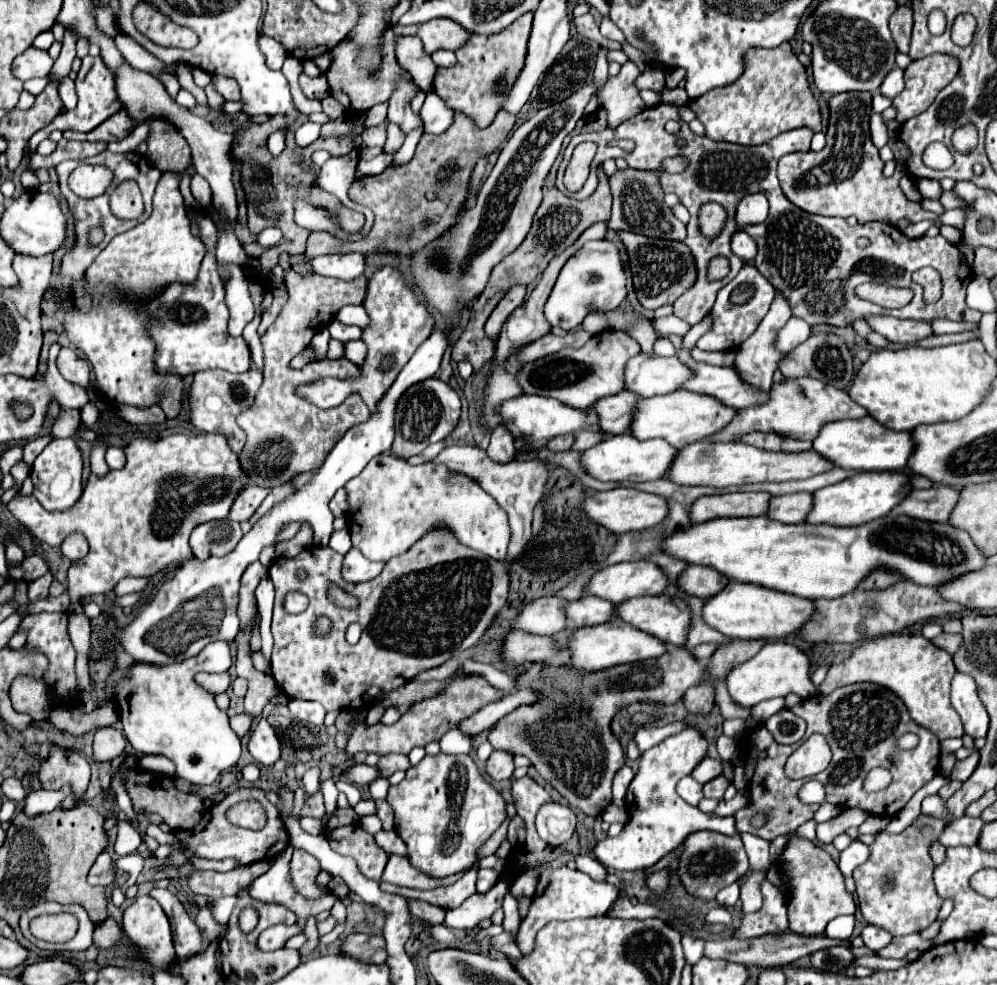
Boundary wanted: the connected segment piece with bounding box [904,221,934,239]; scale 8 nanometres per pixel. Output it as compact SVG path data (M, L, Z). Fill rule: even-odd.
M920 221L920 223L916 223L916 225L910 225L904 233L908 235L908 237L922 237L926 231L928 231L928 227L932 227L934 225L934 221Z

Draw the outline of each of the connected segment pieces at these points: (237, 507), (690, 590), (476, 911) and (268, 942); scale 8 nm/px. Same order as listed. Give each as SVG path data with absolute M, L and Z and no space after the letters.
M248 485L240 495L238 495L238 499L234 501L234 505L232 505L232 509L230 509L230 519L236 522L248 521L252 515L254 515L254 511L258 509L258 505L266 499L266 495L268 495L270 491L264 491L264 487L256 487L256 485Z
M688 565L688 569L680 575L678 581L688 595L698 595L702 599L720 593L728 585L728 579L724 579L724 575L716 575L712 567L696 567L696 565Z
M502 875L500 881L484 895L474 893L472 897L468 897L460 907L446 911L446 927L454 927L454 929L476 929L478 923L482 919L490 919L492 913L502 907L502 897L506 895L508 887L512 885L512 875Z
M274 925L274 927L268 927L260 933L258 941L256 941L256 947L260 947L260 951L276 951L284 945L284 941L292 935L300 933L296 925Z

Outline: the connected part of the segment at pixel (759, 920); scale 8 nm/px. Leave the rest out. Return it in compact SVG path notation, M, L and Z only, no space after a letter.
M768 881L762 883L764 905L756 913L748 913L742 919L742 925L736 929L736 937L760 937L764 933L784 933L788 929L784 897Z

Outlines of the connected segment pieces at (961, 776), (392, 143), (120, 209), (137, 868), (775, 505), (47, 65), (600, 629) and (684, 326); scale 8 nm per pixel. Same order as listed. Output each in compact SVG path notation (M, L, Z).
M978 752L973 753L964 760L959 760L958 763L954 765L954 769L952 769L952 779L962 783L968 780L968 778L972 775L972 771L976 769L978 761L980 761Z
M390 123L384 151L398 151L402 147L402 143L404 143L404 133L400 131L400 127L396 127L396 123Z
M134 181L120 183L110 197L110 209L120 219L140 217L140 213L144 211L144 203L142 203L142 195L140 195L138 185Z
M139 854L121 856L116 861L117 869L127 872L130 877L127 880L126 884L121 886L123 893L128 887L130 887L130 885L136 884L136 880L143 869L144 862L145 858L143 858Z
M790 493L770 499L768 517L780 523L802 523L808 517L808 511L812 511L812 493Z
M28 47L22 55L18 55L14 59L12 71L14 71L14 75L18 79L28 81L32 77L48 77L52 65L54 65L54 59L50 57L48 51L36 49L36 47Z
M612 619L612 621L596 625L596 627L578 629L572 635L568 649L572 651L570 665L578 667L580 671L598 671L598 669L606 669L606 667L614 667L614 665L652 659L652 657L660 657L668 651L666 643L660 643L658 639L644 635L644 631L636 631L636 627L628 627L628 623L620 623L620 619Z
M676 315L662 317L662 319L652 319L652 325L660 335L686 335L686 331L690 329L690 325L682 319L678 319Z

